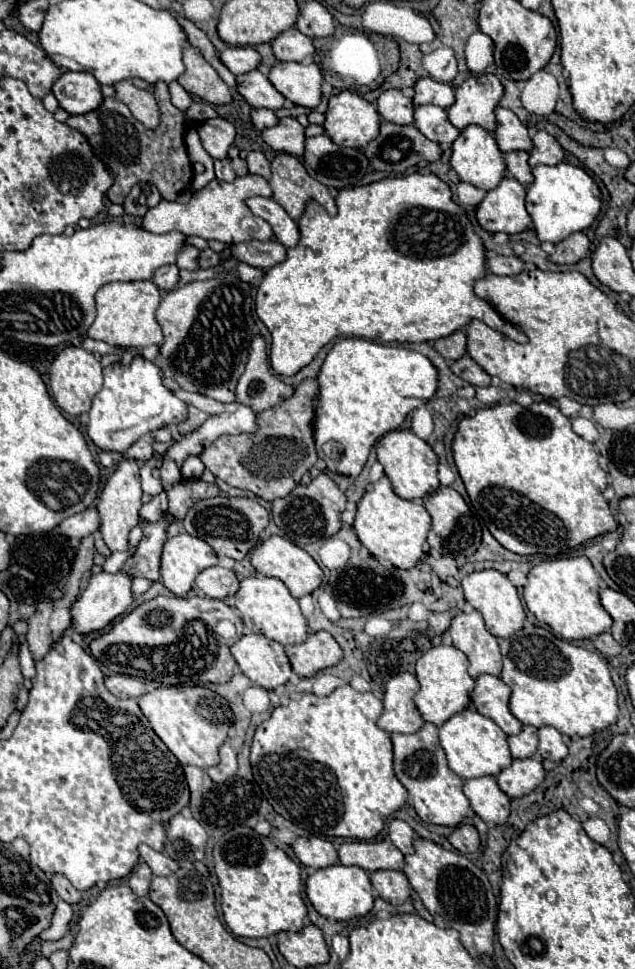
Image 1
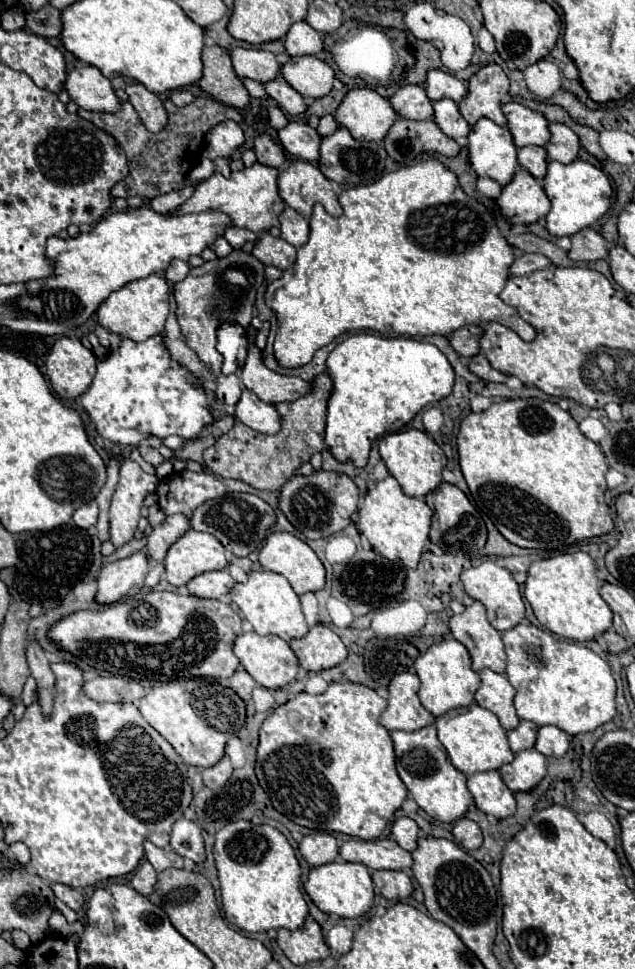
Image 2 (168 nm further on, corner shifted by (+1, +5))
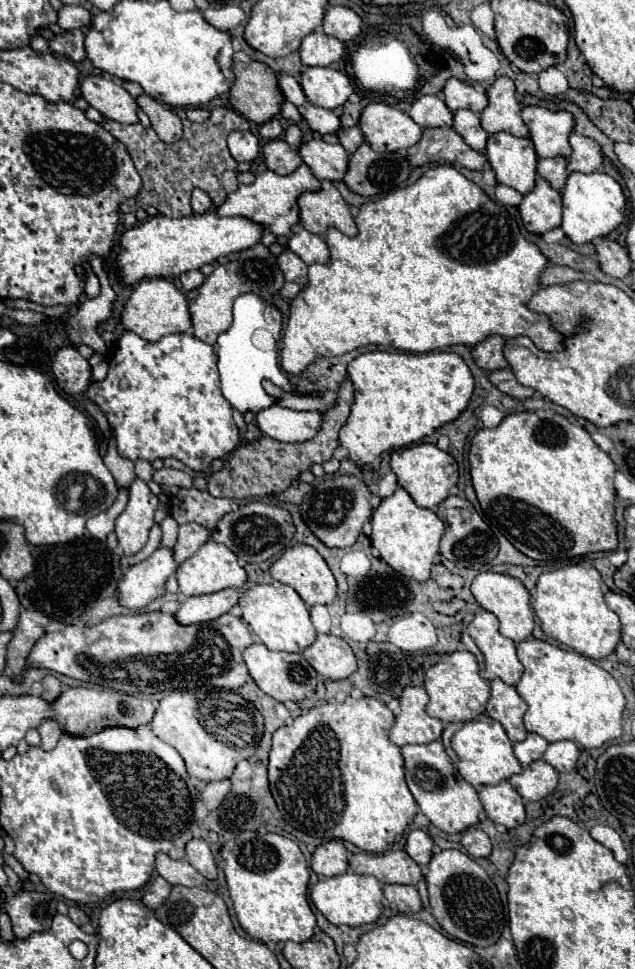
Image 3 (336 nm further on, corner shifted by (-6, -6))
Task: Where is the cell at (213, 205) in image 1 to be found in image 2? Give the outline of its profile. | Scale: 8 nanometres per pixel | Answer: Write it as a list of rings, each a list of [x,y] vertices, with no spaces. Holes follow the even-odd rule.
[[[254,163],[252,167],[246,167],[242,171],[232,171],[232,175],[226,179],[224,175],[220,173],[214,173],[210,179],[206,179],[204,183],[200,183],[194,191],[194,195],[182,205],[176,209],[176,213],[202,213],[202,211],[208,211],[208,209],[218,209],[222,213],[226,213],[232,221],[234,221],[234,227],[244,227],[244,229],[250,229],[254,233],[260,233],[260,231],[268,231],[270,227],[278,227],[278,215],[284,211],[284,201],[278,193],[278,169],[274,167],[266,167],[262,163]]]

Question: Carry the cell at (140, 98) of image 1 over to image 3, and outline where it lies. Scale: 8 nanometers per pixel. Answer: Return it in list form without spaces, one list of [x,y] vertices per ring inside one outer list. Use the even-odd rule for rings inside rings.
[[[141,94],[137,98],[137,106],[149,116],[151,128],[157,132],[157,136],[163,142],[177,142],[181,138],[181,118],[161,102],[153,100],[147,94]]]

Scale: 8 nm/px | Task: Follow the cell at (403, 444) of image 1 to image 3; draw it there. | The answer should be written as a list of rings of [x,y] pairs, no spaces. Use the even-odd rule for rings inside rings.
[[[429,442],[395,450],[391,454],[391,468],[397,474],[399,486],[407,490],[409,496],[415,500],[415,504],[421,508],[435,508],[439,502],[443,502],[459,478],[453,456],[449,456],[447,452],[439,450],[435,444],[429,444]]]

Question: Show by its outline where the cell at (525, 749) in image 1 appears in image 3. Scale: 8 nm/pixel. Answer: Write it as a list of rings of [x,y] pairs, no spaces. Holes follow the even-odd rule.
[[[529,734],[523,742],[517,742],[513,748],[515,748],[517,760],[523,766],[527,766],[527,764],[531,764],[535,760],[541,760],[545,750],[547,750],[547,746],[549,746],[549,742],[545,738],[541,738],[539,734]]]

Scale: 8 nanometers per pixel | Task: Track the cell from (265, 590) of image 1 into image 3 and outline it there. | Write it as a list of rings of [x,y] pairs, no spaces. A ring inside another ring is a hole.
[[[253,584],[239,598],[239,606],[243,610],[243,620],[251,626],[251,630],[259,636],[259,640],[269,650],[285,650],[285,652],[303,652],[309,644],[313,644],[317,632],[309,620],[307,604],[301,596],[287,584]]]

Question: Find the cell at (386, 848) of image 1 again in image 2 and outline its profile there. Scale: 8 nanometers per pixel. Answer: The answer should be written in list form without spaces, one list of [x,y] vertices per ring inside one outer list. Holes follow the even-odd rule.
[[[350,839],[342,845],[340,857],[344,861],[356,861],[370,869],[394,869],[402,871],[412,867],[412,855],[404,851],[394,839],[374,839],[374,841],[362,841],[362,839]]]

